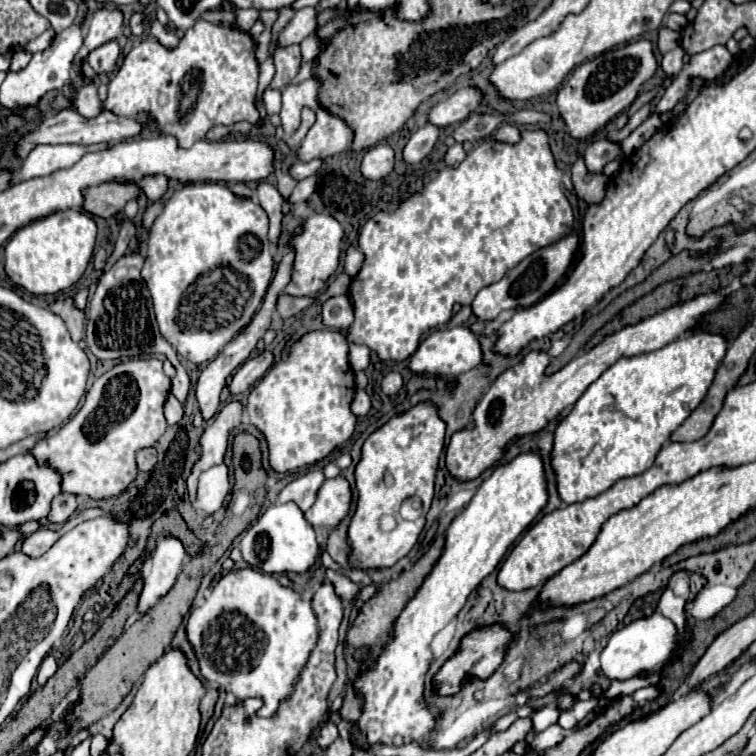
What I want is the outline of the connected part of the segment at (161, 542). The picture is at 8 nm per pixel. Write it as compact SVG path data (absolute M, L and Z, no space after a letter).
M170 535L158 539L156 549L152 551L152 571L144 579L144 591L138 603L140 613L146 613L172 589L184 561L184 553L186 549L180 539Z

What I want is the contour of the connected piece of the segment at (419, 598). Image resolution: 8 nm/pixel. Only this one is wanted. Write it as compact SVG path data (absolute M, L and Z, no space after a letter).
M526 451L514 457L512 461L500 465L494 469L494 473L482 481L478 487L476 495L468 503L468 507L452 521L448 533L446 533L446 545L444 551L414 595L414 599L404 607L400 617L394 623L394 639L386 643L384 653L378 657L374 669L366 671L360 675L356 681L356 689L364 699L364 709L360 719L356 721L356 737L386 737L386 745L392 747L402 747L412 741L422 741L426 739L438 725L440 713L432 713L428 701L424 699L424 679L432 661L432 651L430 643L434 635L444 629L464 607L468 595L480 585L480 581L490 575L504 553L510 549L510 545L518 539L518 535L530 527L530 523L538 517L538 513L546 507L548 503L548 483L546 483L546 473L544 473L544 459L540 451Z

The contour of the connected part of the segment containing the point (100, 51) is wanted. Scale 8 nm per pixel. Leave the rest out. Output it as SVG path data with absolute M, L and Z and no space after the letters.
M112 39L112 41L96 47L94 51L90 51L88 63L92 65L92 69L98 75L106 75L106 73L112 73L116 69L118 55L120 55L120 45L116 39Z

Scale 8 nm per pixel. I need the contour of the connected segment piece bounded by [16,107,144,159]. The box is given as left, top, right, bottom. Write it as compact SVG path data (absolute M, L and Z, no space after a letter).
M66 107L62 111L58 111L56 115L48 117L46 121L42 121L34 131L30 131L26 137L16 141L16 151L20 159L26 159L28 153L40 145L40 143L78 143L78 145L98 145L98 143L112 143L112 141L122 141L122 139L132 139L136 135L140 135L144 129L144 125L136 119L126 119L126 117L118 117L112 111L102 111L100 115L86 119L82 117L74 107Z

